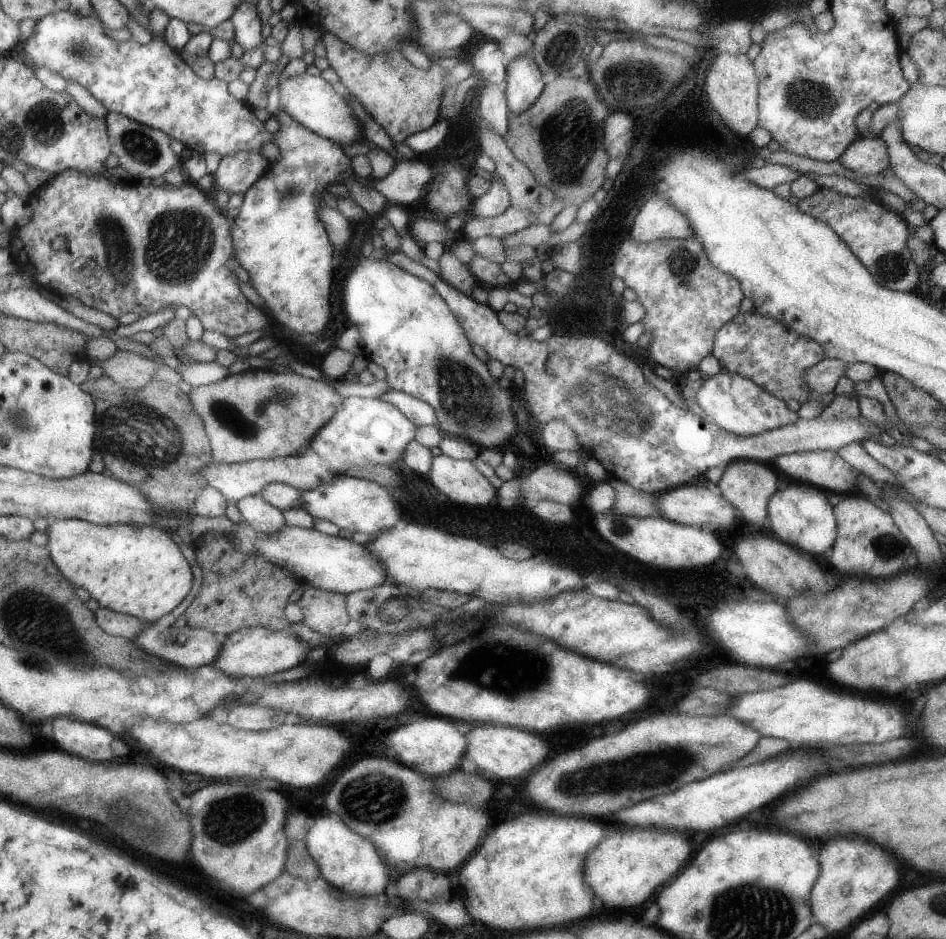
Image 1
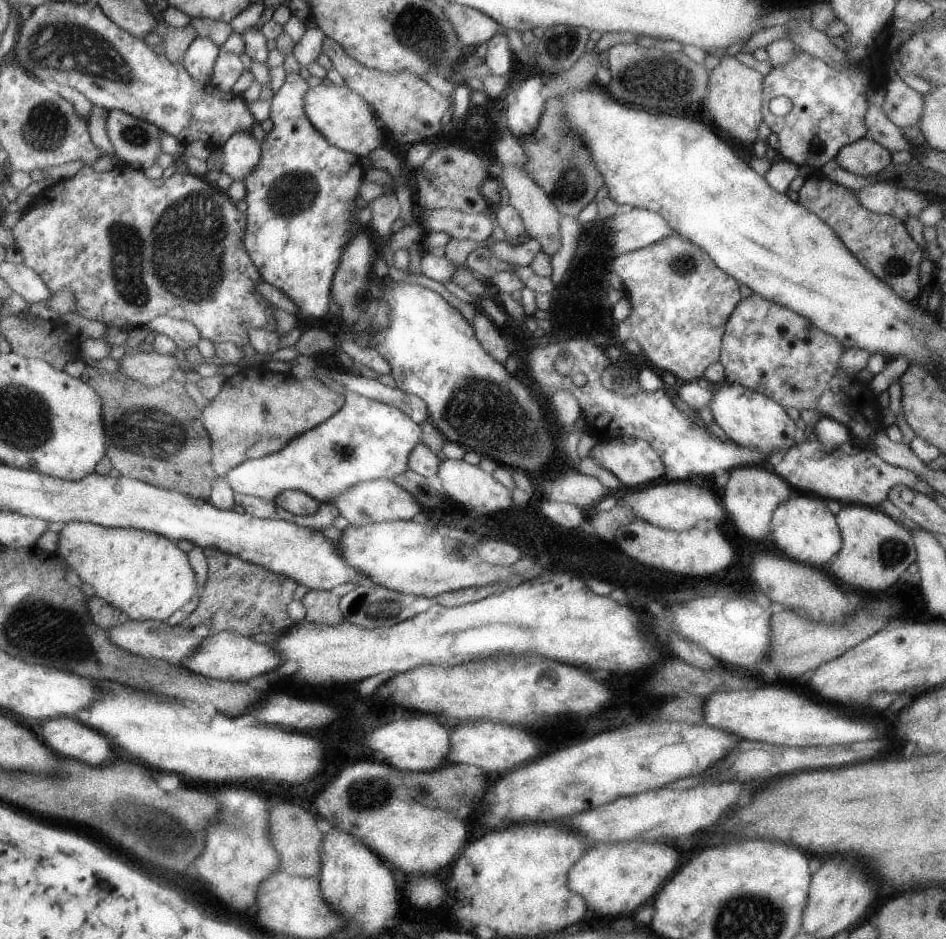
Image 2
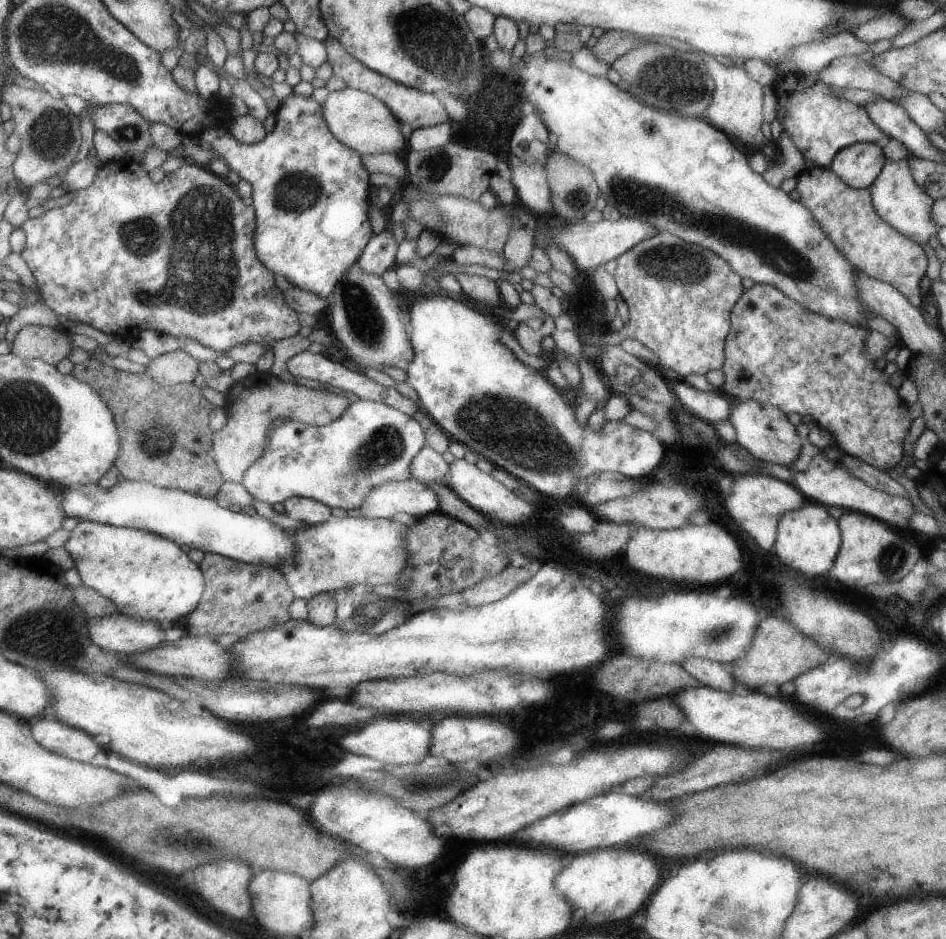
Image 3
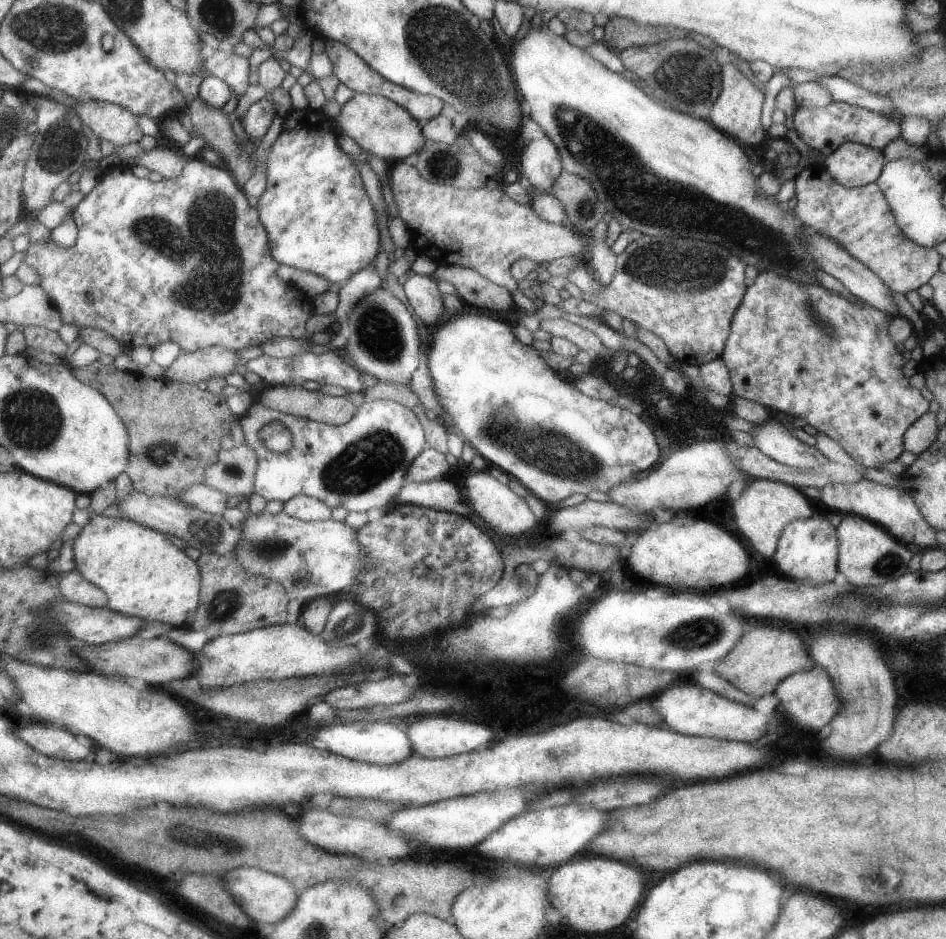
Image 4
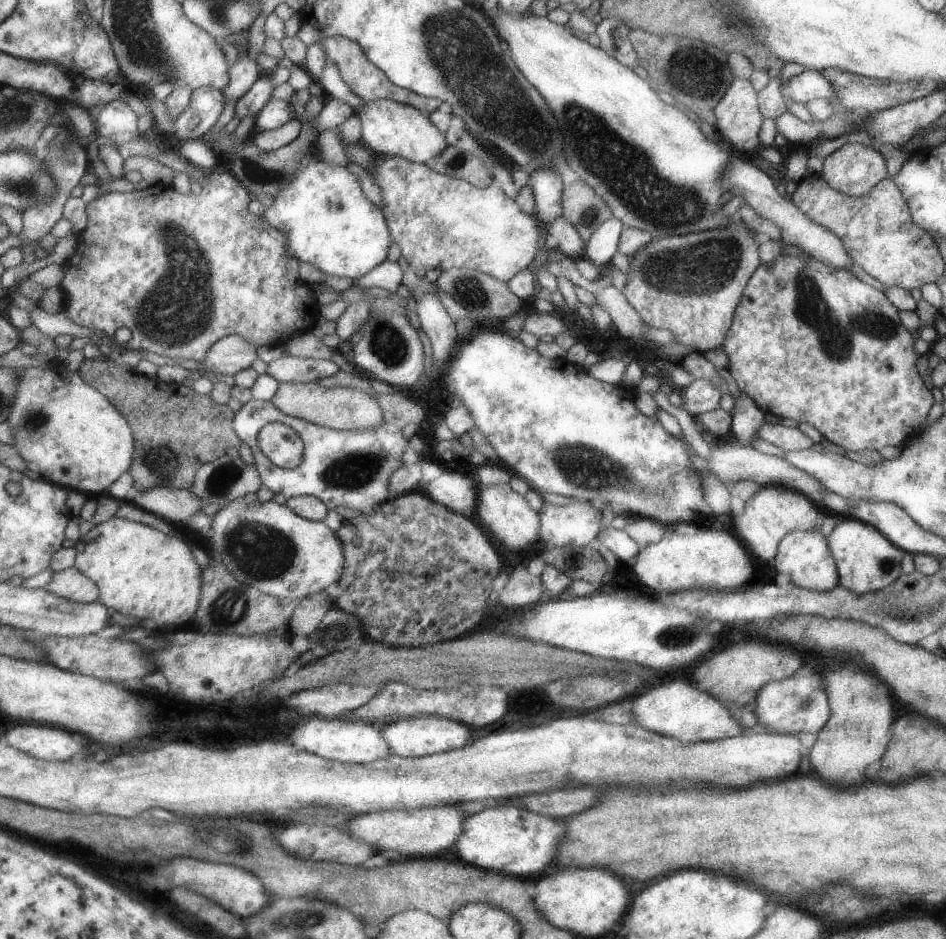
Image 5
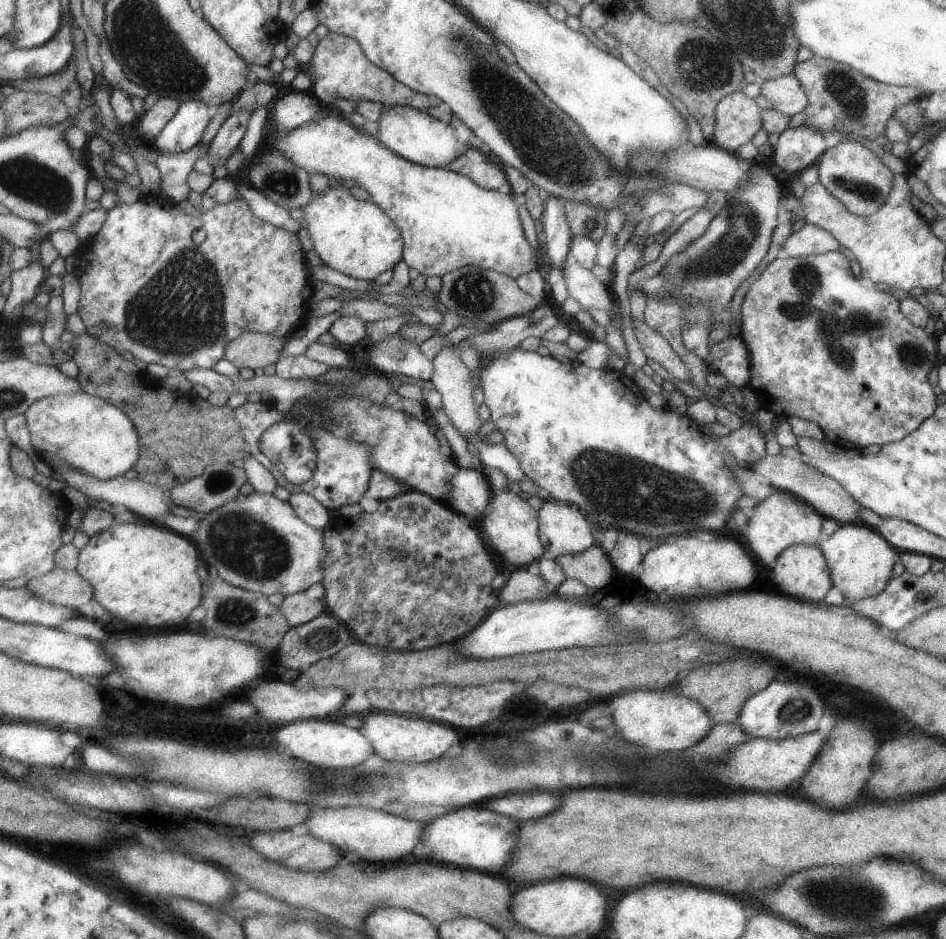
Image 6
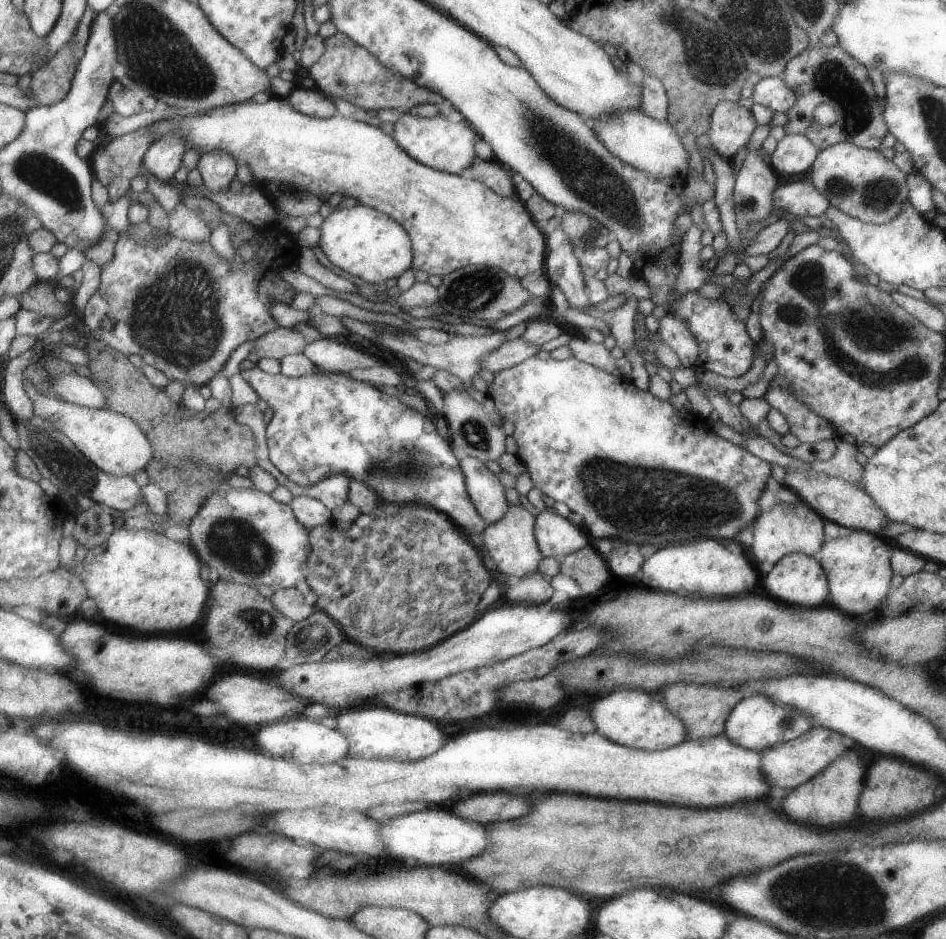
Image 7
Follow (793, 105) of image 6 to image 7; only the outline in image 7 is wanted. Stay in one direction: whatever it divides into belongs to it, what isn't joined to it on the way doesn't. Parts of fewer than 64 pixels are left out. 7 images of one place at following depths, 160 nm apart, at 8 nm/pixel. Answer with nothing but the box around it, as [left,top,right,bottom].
[751,77,794,112]

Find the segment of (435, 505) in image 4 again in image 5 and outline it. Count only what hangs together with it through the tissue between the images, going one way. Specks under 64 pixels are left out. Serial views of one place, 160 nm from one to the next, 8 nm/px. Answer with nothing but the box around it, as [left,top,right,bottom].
[417,470,477,517]

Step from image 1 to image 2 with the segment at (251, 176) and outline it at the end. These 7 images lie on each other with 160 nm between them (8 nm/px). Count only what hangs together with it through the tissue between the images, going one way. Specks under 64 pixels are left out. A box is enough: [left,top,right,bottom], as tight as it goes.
[220,132,261,182]

